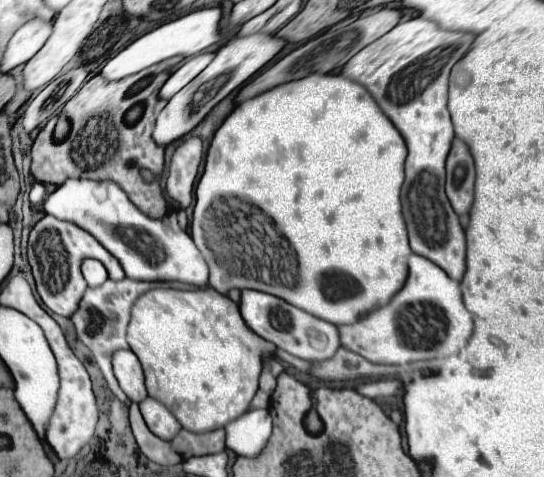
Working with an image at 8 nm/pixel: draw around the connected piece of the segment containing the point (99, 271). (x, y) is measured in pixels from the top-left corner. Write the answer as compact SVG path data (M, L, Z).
M90 258L90 260L84 260L84 262L82 262L82 276L84 276L84 280L88 282L90 288L96 288L96 286L100 286L102 282L106 282L108 272L106 272L106 268L102 266L102 262Z

